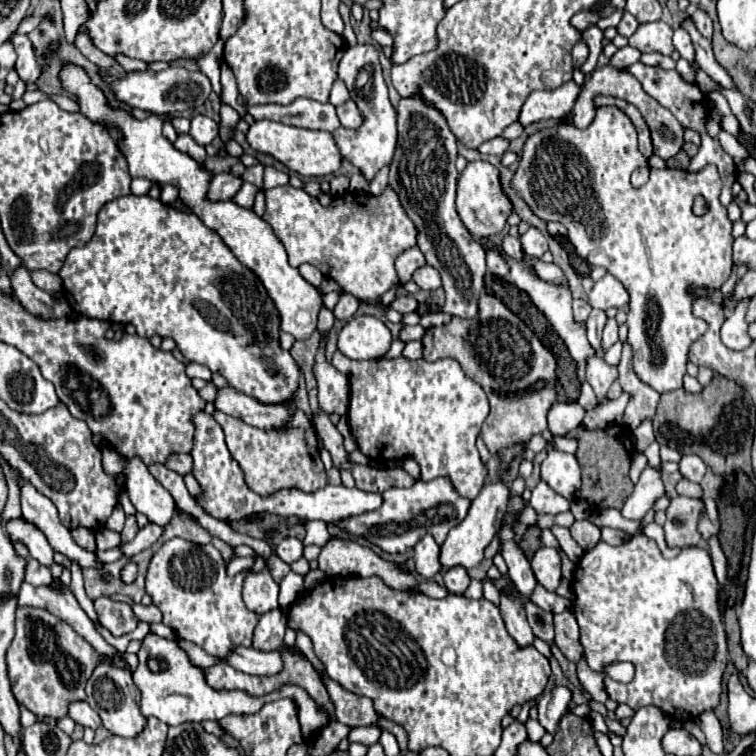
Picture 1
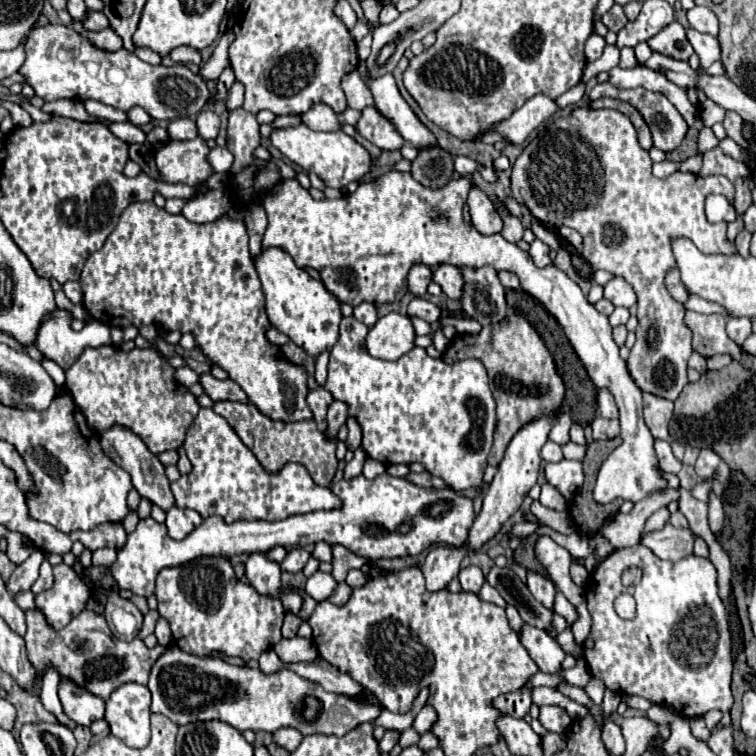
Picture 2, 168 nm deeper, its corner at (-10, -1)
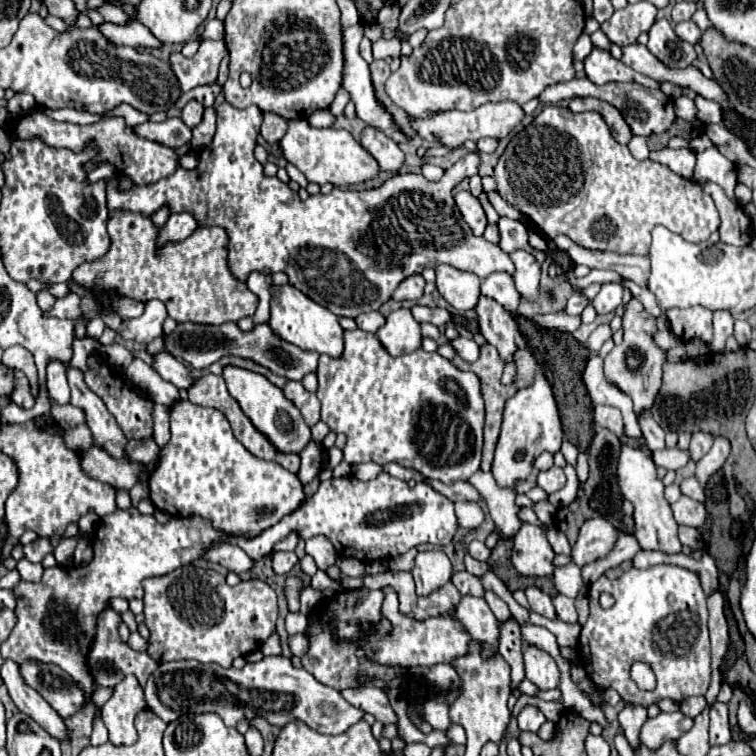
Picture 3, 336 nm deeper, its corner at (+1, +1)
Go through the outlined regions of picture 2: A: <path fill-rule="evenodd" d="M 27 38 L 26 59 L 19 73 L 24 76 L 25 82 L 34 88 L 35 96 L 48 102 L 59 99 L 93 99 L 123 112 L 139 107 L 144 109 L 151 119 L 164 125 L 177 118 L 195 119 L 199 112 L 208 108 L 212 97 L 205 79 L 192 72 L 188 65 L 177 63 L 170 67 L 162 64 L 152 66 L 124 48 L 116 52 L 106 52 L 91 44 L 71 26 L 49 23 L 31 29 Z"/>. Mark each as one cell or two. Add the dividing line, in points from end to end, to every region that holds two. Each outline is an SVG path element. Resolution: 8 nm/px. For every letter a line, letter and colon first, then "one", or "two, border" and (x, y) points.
A: one

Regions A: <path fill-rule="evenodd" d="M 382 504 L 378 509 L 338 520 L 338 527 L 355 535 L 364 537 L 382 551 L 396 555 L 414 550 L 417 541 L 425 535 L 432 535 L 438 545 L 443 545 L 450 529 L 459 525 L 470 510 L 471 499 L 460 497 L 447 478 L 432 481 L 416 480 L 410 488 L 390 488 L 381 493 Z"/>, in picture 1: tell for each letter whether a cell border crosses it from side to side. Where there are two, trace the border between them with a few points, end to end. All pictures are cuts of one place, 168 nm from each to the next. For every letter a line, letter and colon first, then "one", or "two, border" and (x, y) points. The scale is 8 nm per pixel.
A: one

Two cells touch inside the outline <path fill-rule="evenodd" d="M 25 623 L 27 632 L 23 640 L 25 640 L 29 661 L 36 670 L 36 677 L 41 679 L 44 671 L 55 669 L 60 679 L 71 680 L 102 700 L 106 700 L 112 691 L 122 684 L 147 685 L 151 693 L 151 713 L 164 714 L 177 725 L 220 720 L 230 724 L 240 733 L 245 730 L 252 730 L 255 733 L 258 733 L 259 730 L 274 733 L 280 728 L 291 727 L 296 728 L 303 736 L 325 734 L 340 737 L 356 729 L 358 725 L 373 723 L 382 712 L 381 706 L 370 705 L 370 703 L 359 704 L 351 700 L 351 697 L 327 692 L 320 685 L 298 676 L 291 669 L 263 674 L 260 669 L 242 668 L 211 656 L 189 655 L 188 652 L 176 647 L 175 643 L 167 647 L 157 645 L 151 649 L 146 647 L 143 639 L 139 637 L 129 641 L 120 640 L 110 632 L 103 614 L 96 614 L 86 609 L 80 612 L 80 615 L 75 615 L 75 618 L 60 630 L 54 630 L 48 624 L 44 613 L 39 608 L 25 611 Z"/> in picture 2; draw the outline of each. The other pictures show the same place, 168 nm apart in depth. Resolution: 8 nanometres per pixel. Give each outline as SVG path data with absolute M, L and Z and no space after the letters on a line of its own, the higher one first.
M39 608L25 611L27 632L23 637L29 661L41 679L44 671L55 669L60 679L71 680L94 696L106 700L116 688L126 683L147 685L153 664L163 655L165 647L148 648L143 639L123 641L116 638L103 614L88 610L75 615L65 628L54 630Z
M175 643L165 647L163 655L160 655L153 664L147 688L151 693L151 713L164 714L177 725L220 720L230 724L240 733L245 730L252 730L255 733L258 733L259 730L274 733L280 728L291 727L296 728L303 736L325 734L340 737L350 730L356 729L358 725L373 723L382 712L381 706L370 705L370 703L359 704L359 702L351 700L351 697L327 692L320 685L298 676L291 669L263 674L260 669L242 668L211 656L189 655L188 652L176 647Z

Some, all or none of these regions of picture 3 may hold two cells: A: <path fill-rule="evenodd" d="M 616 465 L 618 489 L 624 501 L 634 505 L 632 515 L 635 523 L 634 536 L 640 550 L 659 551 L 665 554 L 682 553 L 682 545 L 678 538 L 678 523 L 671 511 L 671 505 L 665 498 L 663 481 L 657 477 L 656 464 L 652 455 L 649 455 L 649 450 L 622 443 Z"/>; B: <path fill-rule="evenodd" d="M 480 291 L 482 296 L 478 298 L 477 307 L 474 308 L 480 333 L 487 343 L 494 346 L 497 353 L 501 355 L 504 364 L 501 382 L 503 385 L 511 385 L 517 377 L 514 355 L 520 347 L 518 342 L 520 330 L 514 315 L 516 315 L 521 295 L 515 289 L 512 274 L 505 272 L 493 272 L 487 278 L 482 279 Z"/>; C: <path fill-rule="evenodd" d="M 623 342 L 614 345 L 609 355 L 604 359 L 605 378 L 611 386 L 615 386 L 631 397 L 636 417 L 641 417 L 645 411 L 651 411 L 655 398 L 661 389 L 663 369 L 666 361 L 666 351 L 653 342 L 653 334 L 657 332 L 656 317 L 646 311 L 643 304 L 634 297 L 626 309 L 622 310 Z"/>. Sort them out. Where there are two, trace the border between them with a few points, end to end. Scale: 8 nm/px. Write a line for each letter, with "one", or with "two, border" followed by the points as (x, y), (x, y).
A: one
B: two, border (482, 296), (485, 295), (492, 298), (513, 315)
C: one

